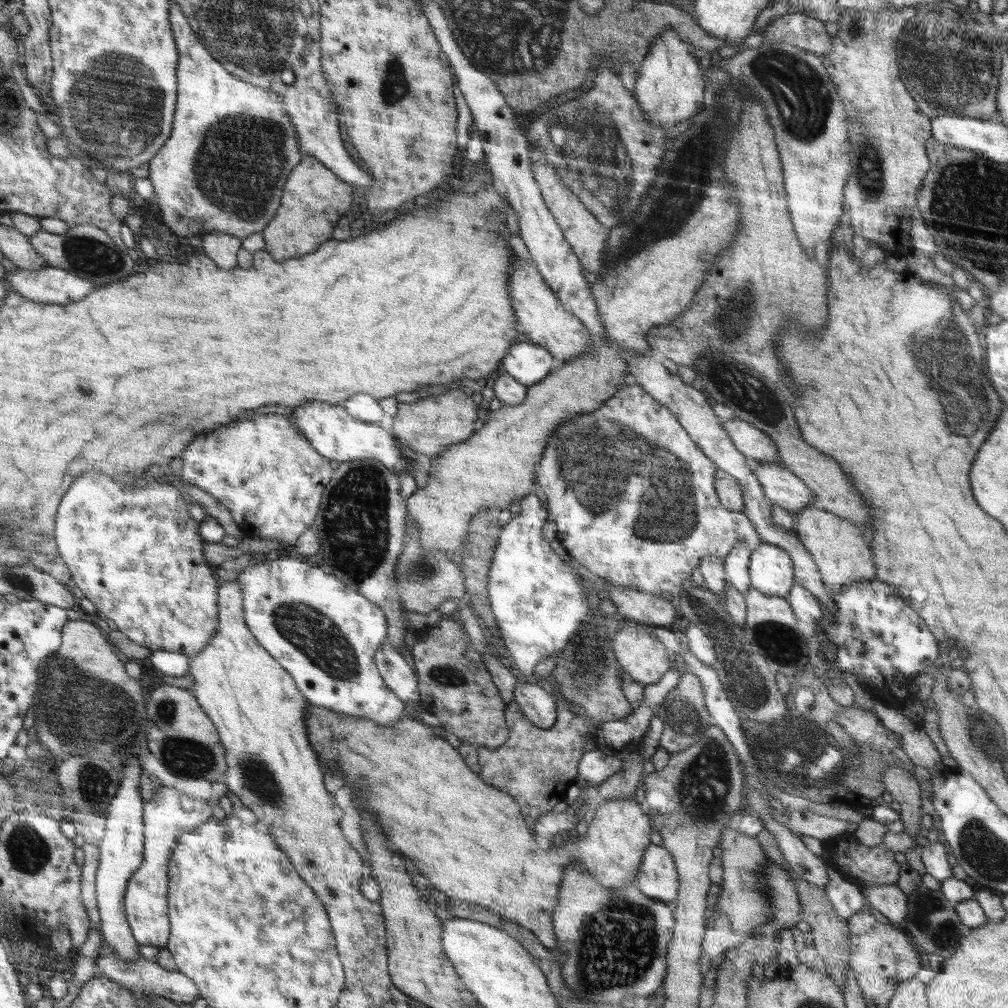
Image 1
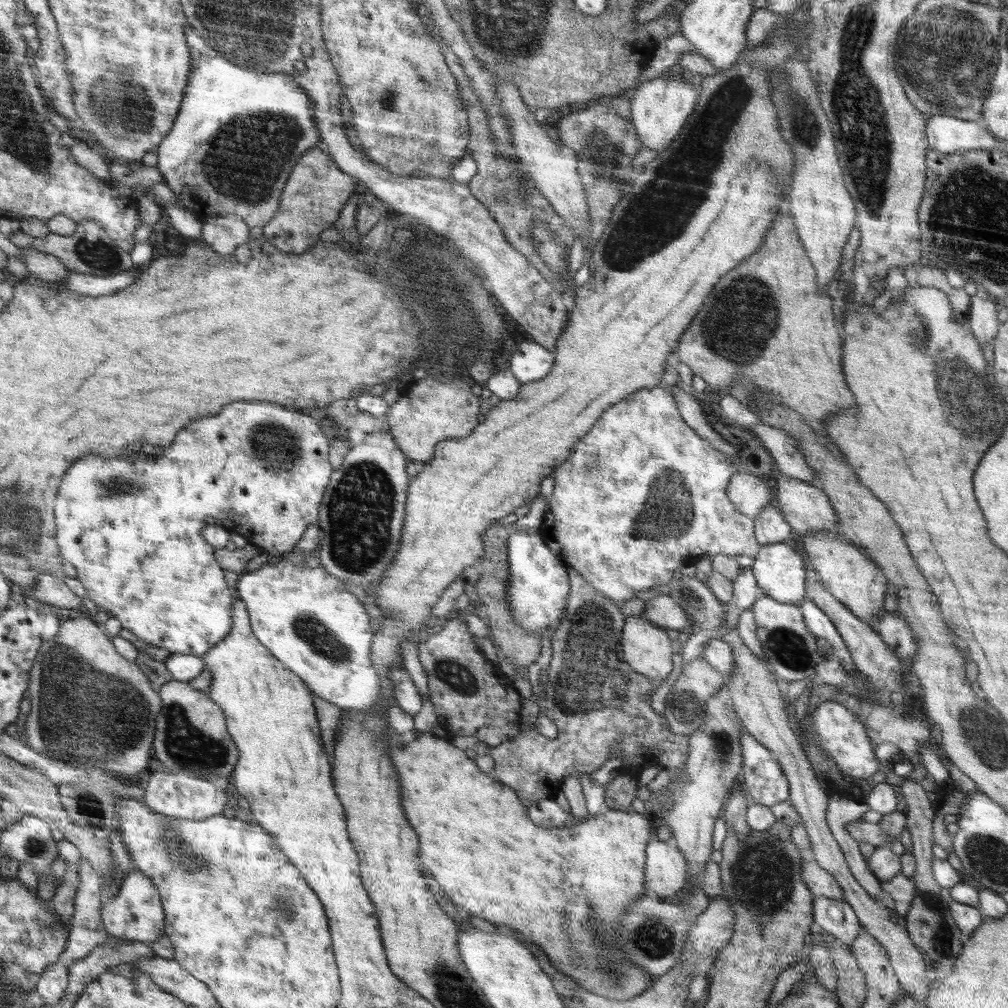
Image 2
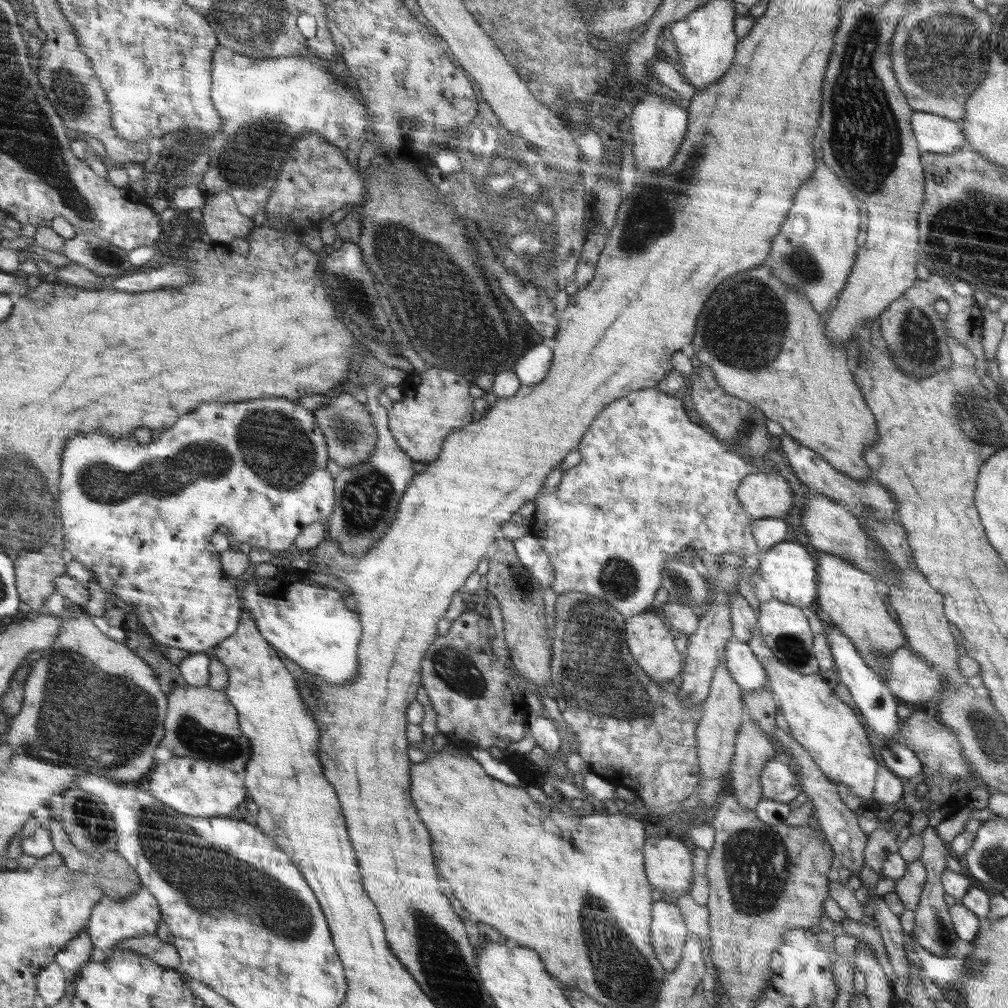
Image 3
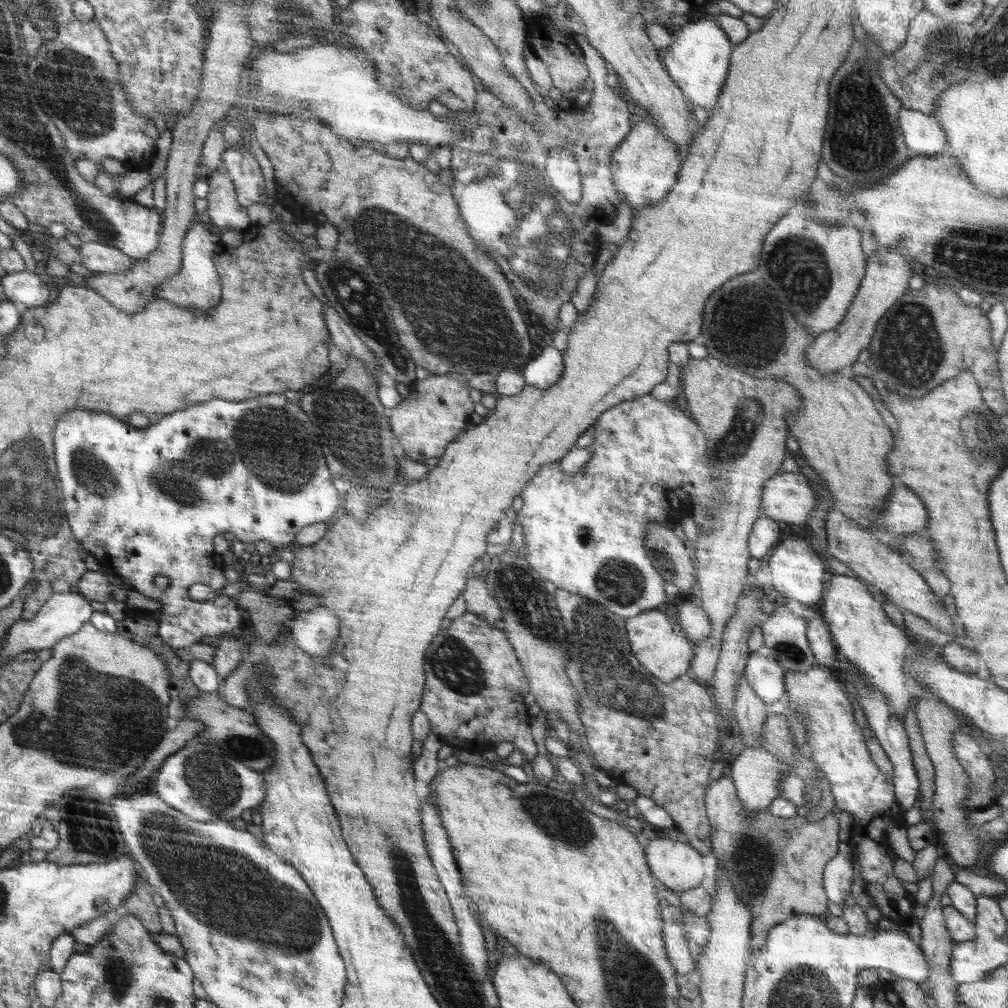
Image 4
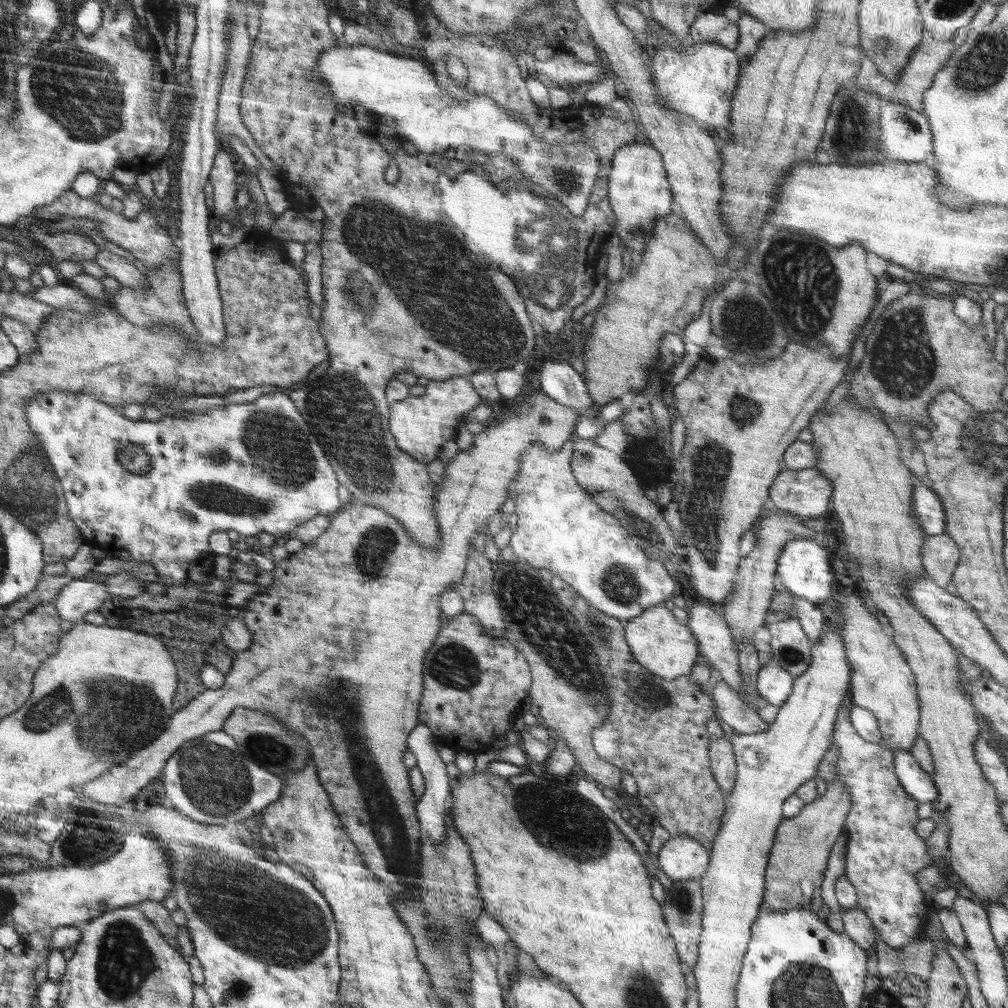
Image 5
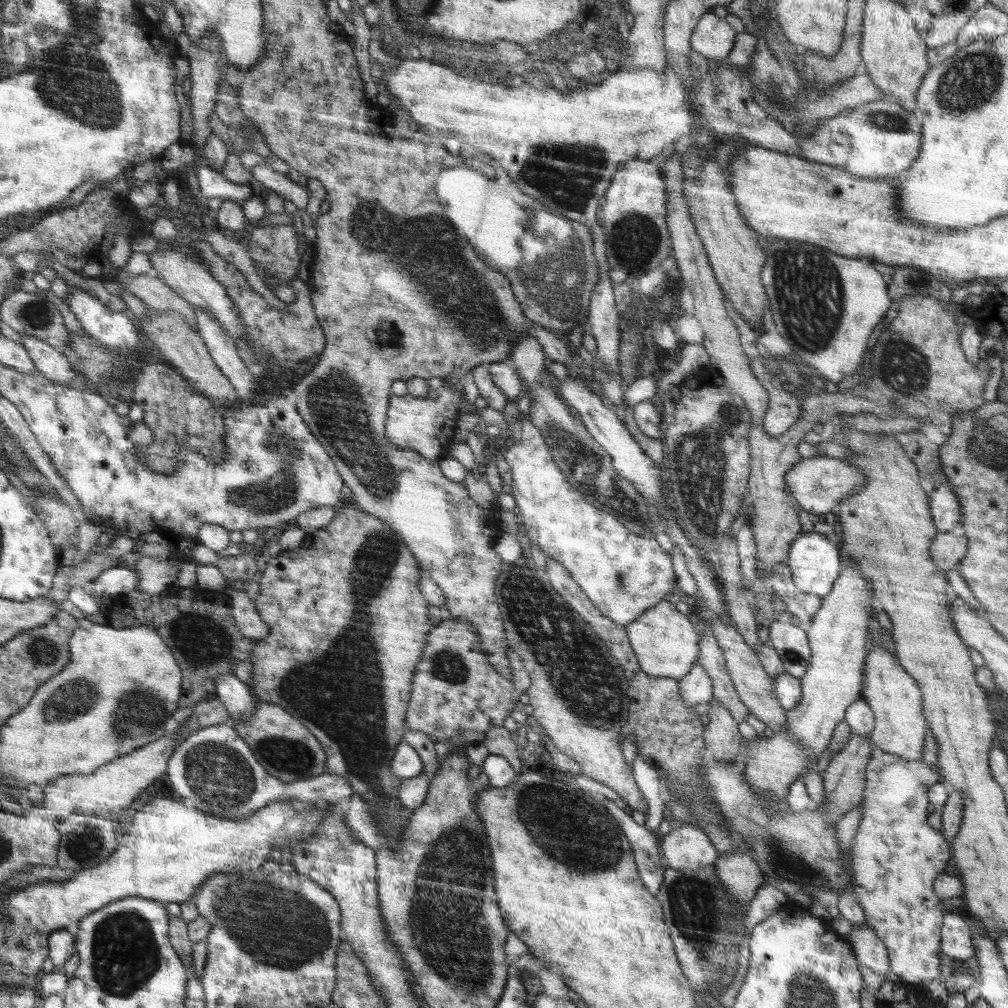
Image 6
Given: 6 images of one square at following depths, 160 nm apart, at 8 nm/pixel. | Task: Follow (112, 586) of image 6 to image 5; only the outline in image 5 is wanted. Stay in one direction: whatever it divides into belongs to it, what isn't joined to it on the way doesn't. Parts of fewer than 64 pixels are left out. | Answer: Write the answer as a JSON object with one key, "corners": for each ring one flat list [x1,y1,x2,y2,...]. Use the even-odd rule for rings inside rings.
{"corners":[[107,575,76,579,63,586,53,600,64,622,83,622,87,611,96,611,108,598]]}

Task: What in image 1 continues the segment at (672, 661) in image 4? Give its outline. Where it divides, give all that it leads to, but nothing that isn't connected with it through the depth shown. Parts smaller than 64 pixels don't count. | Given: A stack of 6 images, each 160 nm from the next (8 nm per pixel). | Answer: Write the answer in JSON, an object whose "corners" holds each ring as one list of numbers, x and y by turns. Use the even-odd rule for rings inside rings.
{"corners":[[636,626,615,634,614,653,622,671,642,686,658,683,670,668,666,648,648,630,636,630]]}

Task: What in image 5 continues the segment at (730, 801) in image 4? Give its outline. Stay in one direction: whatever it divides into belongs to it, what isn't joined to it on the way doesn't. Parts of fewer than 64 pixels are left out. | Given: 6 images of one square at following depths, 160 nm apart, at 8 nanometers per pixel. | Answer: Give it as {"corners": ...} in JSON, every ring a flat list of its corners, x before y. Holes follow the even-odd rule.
{"corners":[[724,736,711,742,711,760,713,776,722,786,722,793,727,798,732,794,737,778,737,762,733,753,732,743],[839,778,829,784,826,794,806,806,789,819,782,819,776,827,774,844,769,852,766,867,765,893,762,907,771,911,787,911,790,909,810,909,818,913,823,904,821,897,822,881,828,866,828,859,836,839,842,834,847,814,852,806,852,797,844,782],[801,880,808,880,813,884,812,900,808,902,802,894]]}

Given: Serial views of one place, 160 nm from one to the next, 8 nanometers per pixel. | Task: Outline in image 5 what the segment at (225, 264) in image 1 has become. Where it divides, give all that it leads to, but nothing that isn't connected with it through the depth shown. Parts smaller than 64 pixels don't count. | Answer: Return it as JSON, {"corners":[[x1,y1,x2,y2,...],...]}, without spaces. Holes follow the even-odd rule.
{"corners":[[222,148,217,152,213,171,209,174,209,182,213,184,214,218,234,219,236,214,237,187,235,180,239,175,234,170,234,159]]}

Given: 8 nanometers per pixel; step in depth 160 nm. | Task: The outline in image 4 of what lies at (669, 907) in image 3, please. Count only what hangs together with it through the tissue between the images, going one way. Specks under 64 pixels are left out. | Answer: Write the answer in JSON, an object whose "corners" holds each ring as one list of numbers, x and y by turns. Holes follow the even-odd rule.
{"corners":[[666,924,665,926,664,945,668,950,669,960,672,961,674,968,677,968,678,976,682,977,684,990,690,994,691,989,694,989,692,983,688,983,686,974,695,970,694,959,688,949,688,943,684,939,683,931,676,924]]}

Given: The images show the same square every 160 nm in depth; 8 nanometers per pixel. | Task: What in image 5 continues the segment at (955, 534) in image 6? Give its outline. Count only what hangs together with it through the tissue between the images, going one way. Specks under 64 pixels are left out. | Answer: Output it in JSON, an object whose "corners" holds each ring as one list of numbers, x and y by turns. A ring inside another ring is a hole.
{"corners":[[945,532,940,535,928,535,921,549,923,568,940,588,946,588,946,584,954,576,957,562,961,558,961,552,954,540]]}

